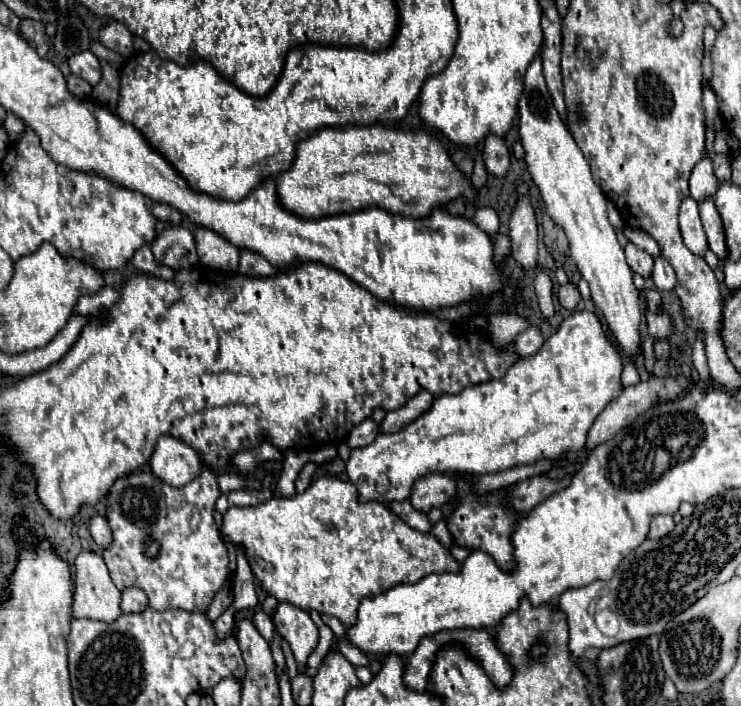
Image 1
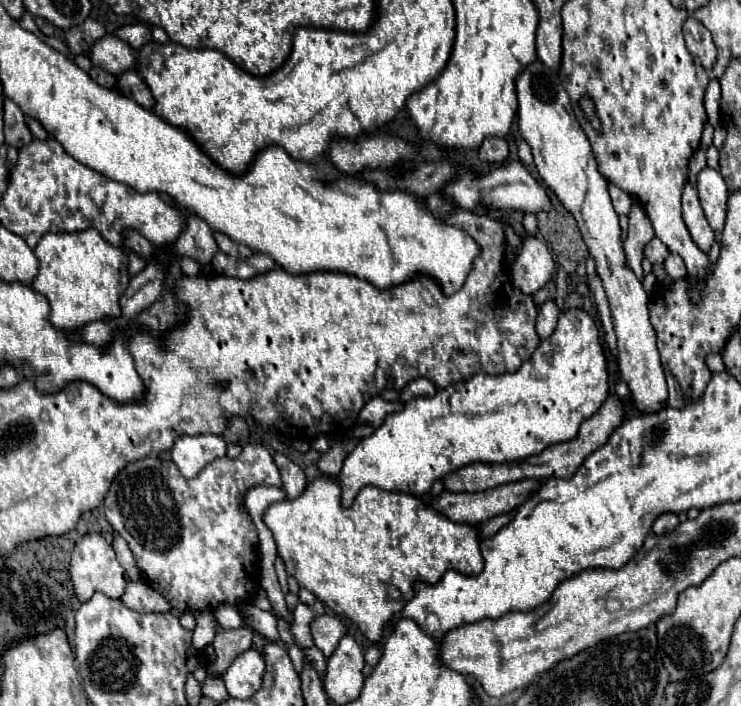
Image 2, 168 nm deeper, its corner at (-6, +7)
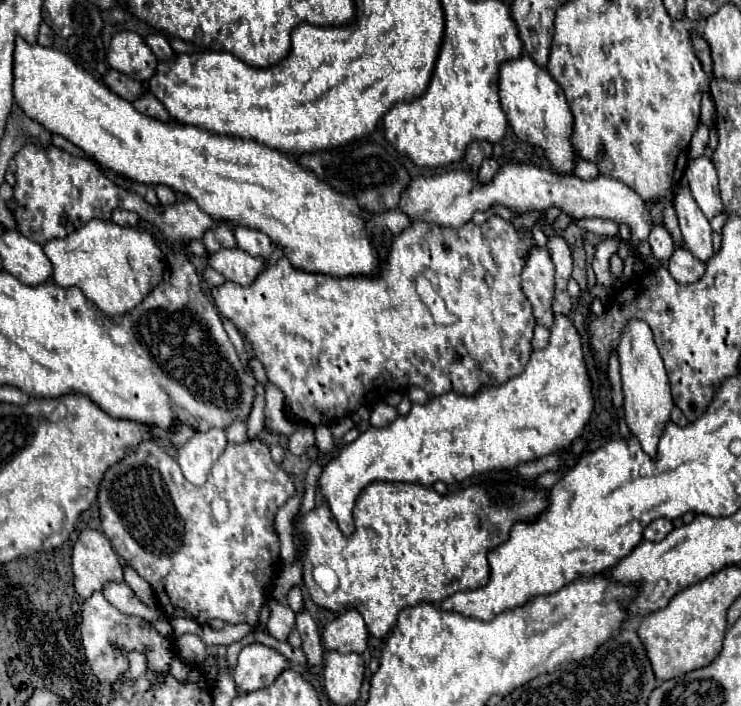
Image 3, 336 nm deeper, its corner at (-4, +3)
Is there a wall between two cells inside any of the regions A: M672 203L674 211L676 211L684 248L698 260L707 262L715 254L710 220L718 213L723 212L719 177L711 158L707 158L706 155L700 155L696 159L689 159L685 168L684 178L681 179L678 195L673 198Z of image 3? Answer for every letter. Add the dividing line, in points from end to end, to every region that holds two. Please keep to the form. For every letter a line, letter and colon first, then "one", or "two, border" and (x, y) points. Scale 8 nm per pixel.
A: two, border (684, 177), (692, 198), (709, 221)

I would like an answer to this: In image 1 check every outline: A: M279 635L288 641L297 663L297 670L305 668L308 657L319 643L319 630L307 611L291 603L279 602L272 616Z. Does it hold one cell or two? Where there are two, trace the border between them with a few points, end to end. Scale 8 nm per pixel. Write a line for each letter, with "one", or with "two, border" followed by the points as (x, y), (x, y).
A: one

